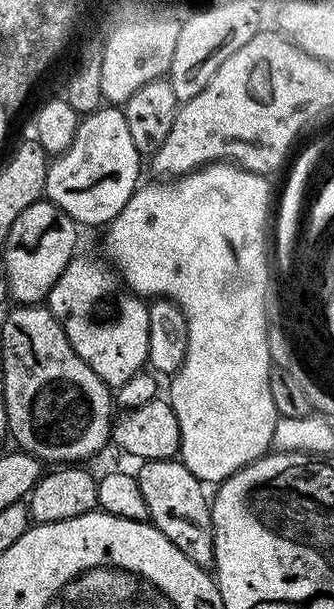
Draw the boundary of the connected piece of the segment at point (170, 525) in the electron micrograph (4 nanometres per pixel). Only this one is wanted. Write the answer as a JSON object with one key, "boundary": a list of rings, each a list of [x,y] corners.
{"boundary":[[[175,457],[145,461],[141,466],[144,467],[138,470],[140,491],[146,500],[148,517],[152,525],[158,527],[178,549],[184,551],[195,562],[207,563],[212,557],[212,528],[210,525],[210,500],[204,494],[203,483],[193,476],[193,473],[184,466],[183,462]]]}

